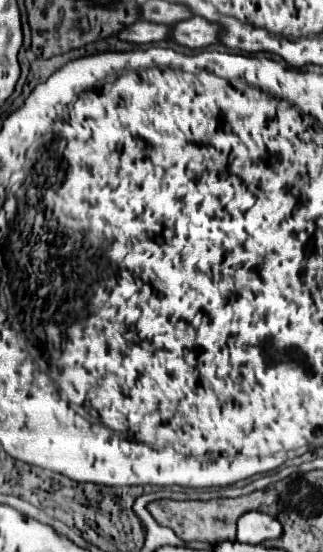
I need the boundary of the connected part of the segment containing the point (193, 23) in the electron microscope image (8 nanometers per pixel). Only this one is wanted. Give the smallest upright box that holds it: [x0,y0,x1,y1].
[172,16,222,48]

